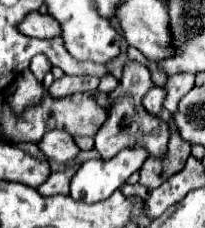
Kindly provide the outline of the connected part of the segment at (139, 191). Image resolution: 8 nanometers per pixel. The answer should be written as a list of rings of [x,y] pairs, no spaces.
[[[124,184],[124,186],[120,188],[120,192],[124,192],[124,196],[126,196],[126,198],[138,196],[140,200],[148,198],[148,194],[150,194],[150,190],[146,190],[146,188],[144,188],[144,186],[140,186],[140,184]]]

